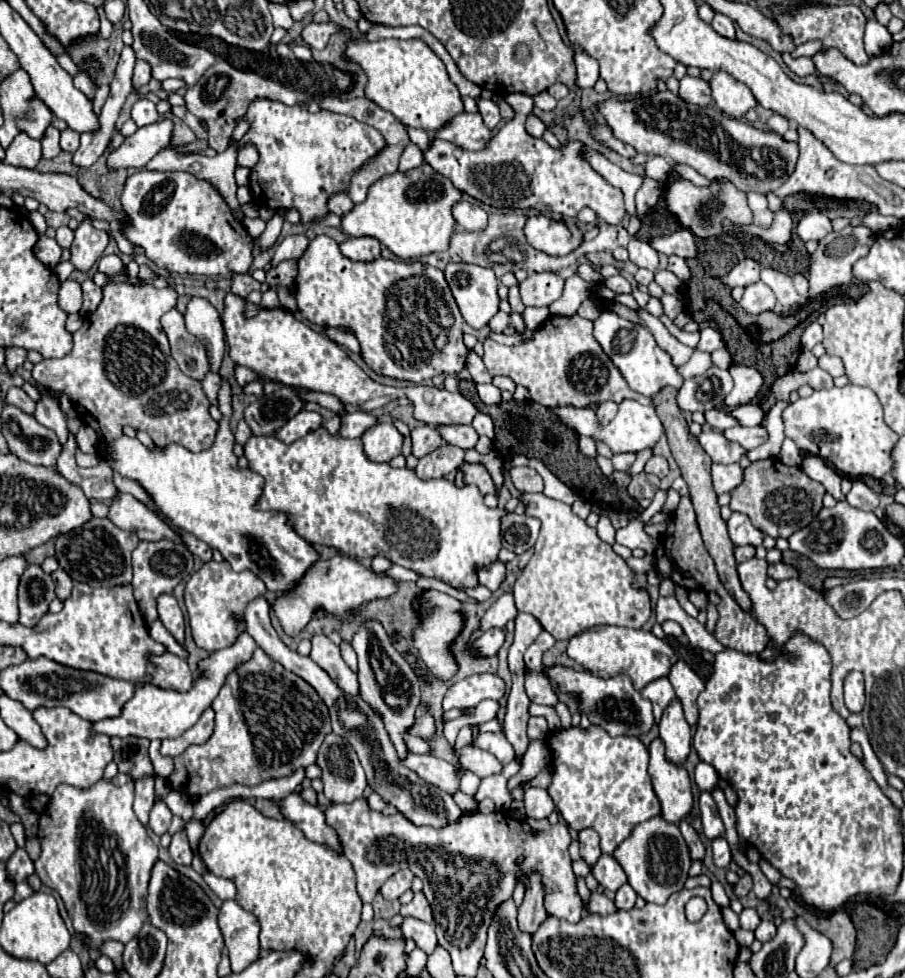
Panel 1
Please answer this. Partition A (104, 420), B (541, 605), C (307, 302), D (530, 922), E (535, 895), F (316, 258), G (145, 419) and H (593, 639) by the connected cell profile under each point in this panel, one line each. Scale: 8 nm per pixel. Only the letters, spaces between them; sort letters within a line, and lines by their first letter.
A G
B
C F
D E
H

